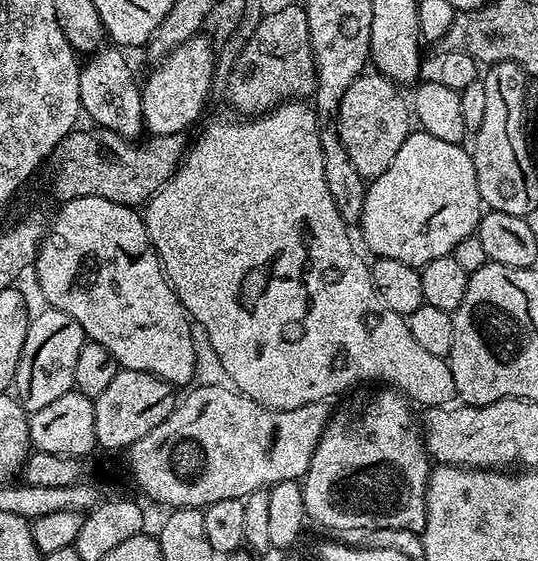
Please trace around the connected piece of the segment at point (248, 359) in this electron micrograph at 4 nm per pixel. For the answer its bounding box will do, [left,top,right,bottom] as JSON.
[141,102,456,412]

